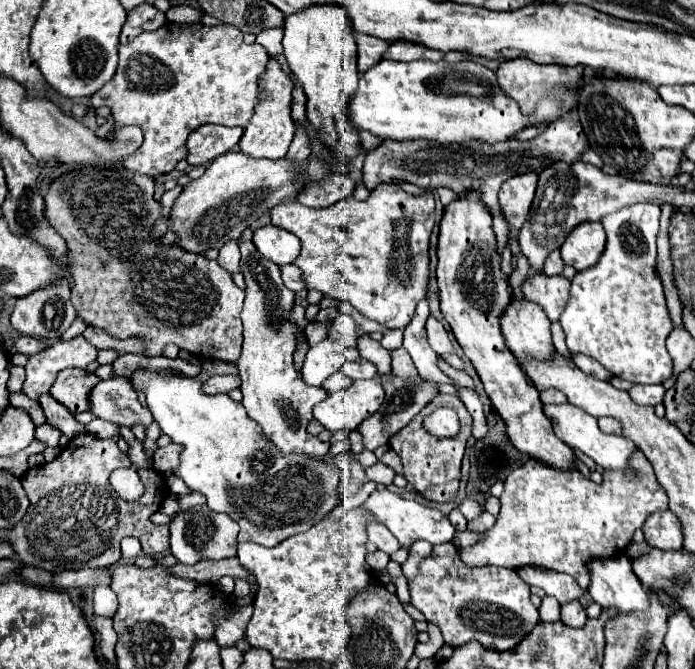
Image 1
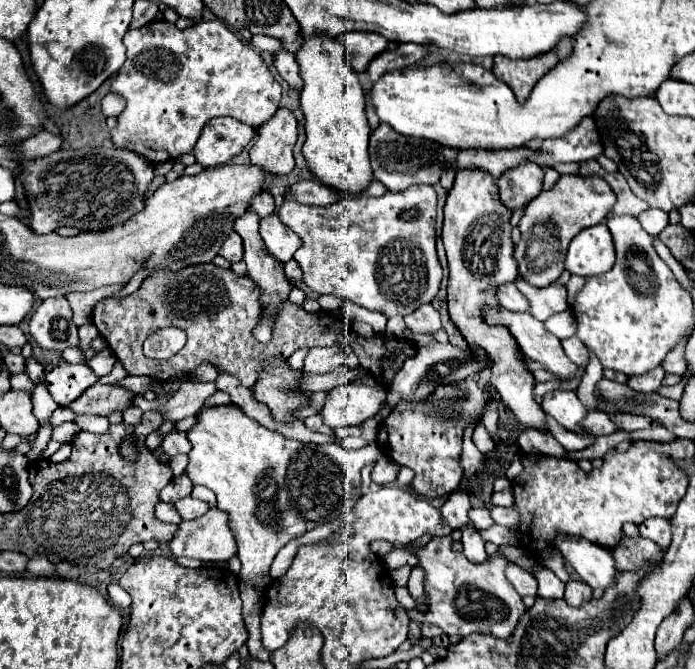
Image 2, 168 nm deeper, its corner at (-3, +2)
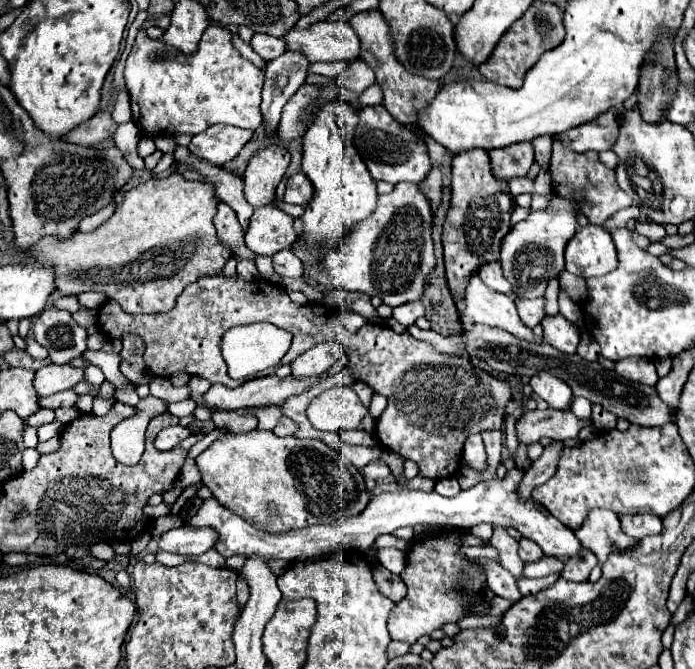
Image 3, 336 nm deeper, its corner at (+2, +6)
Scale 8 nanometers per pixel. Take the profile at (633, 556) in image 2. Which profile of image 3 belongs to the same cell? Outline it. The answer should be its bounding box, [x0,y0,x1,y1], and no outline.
[574,509,636,563]

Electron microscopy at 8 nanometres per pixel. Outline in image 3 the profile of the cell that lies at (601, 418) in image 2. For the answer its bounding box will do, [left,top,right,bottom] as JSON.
[516,411,592,445]

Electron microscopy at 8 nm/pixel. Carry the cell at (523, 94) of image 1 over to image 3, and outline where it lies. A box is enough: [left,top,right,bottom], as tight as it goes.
[478,1,564,89]

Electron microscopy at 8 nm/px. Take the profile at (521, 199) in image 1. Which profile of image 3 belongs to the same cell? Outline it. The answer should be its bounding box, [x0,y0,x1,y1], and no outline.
[490,143,534,181]

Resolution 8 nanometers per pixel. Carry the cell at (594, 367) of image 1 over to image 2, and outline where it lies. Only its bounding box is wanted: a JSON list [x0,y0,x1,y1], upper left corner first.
[561,337,589,367]

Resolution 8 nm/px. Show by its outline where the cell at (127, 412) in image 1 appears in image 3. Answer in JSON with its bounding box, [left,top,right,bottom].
[38,389,78,409]

